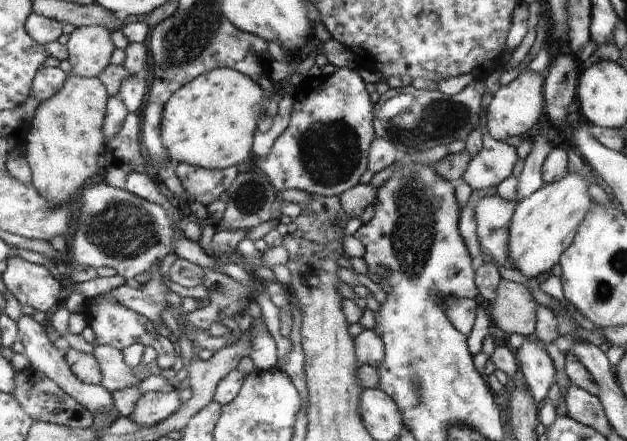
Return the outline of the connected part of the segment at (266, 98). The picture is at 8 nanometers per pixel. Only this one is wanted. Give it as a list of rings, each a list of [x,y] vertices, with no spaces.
[[[215,68],[213,72],[203,74],[186,84],[171,98],[163,118],[163,142],[167,144],[171,158],[179,163],[217,170],[233,165],[248,166],[253,155],[253,136],[261,112],[264,112],[265,116],[275,117],[278,112],[277,98],[267,94],[255,80],[242,72],[230,68]]]

